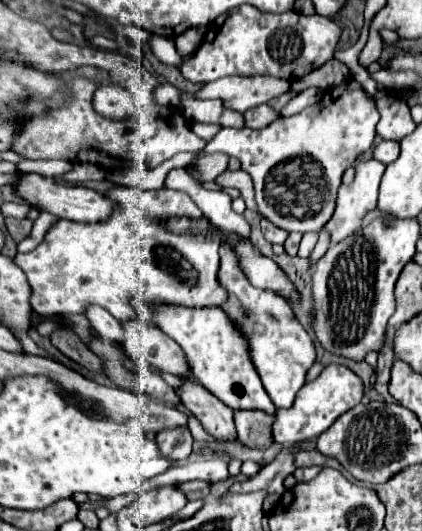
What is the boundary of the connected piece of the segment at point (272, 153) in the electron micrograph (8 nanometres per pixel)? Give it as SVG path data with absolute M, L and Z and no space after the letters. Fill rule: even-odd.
M346 86L328 106L326 102L308 106L294 116L276 118L272 124L260 130L222 128L200 152L180 152L154 170L114 170L108 178L120 186L162 188L166 174L172 168L186 168L186 164L200 154L224 152L230 158L238 158L240 168L252 176L258 212L264 218L286 232L318 232L334 214L342 174L346 168L356 164L360 154L372 148L378 120L380 114L374 98L364 88ZM298 156L304 156L304 168L296 168L294 178L290 178L288 168L276 168L280 162Z

